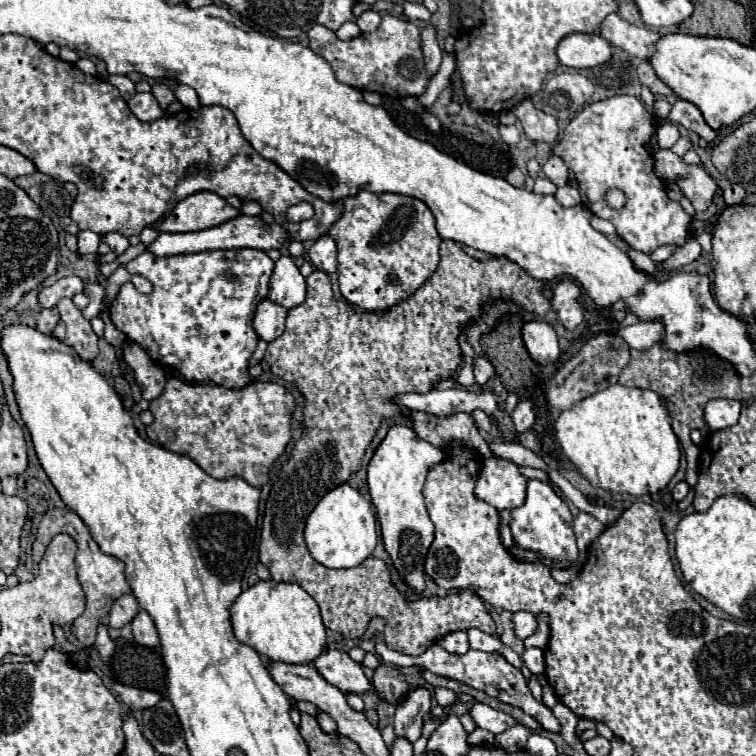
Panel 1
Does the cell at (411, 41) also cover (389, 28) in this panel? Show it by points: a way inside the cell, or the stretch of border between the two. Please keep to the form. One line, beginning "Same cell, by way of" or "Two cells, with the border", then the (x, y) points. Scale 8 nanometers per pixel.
Same cell, by way of (400, 33)

